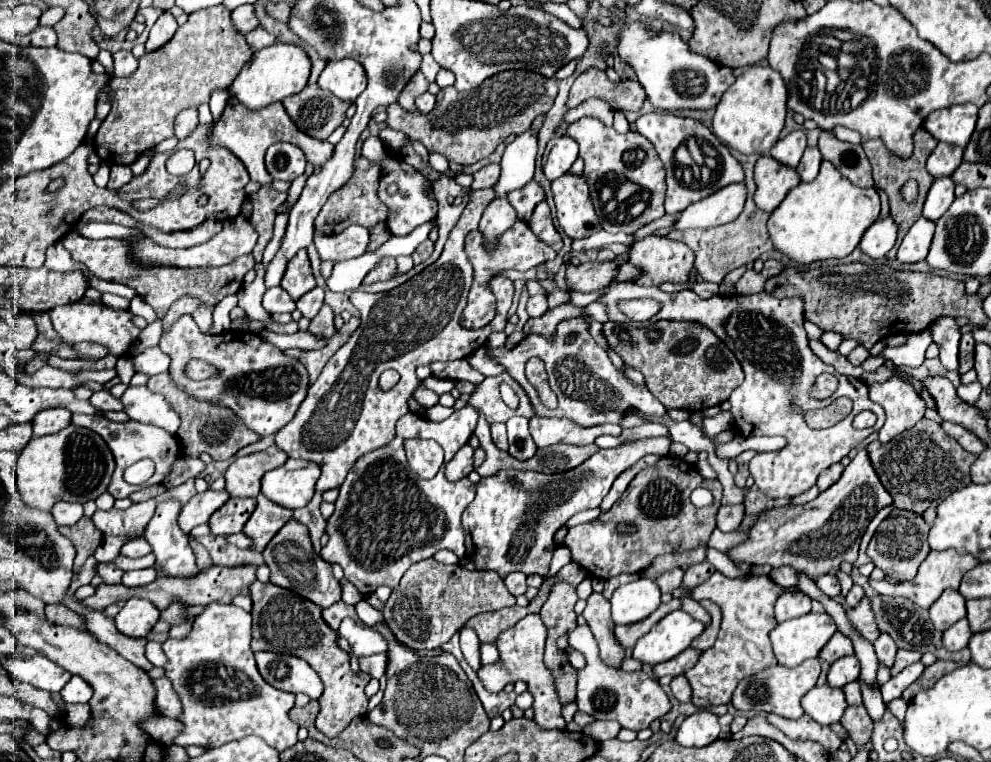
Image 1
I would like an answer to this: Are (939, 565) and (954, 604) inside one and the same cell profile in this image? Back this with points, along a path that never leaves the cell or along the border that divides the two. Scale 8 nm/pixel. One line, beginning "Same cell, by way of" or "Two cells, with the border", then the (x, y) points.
Two cells, with the border (929, 609), (942, 595), (944, 590), (959, 589)

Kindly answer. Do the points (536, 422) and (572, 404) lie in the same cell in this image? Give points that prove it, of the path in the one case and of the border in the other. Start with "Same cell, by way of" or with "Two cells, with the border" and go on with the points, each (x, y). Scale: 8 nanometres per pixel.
Two cells, with the border (535, 415), (543, 417), (569, 418), (570, 420), (573, 420), (576, 424), (579, 424), (583, 427), (597, 426), (607, 423), (619, 423)

